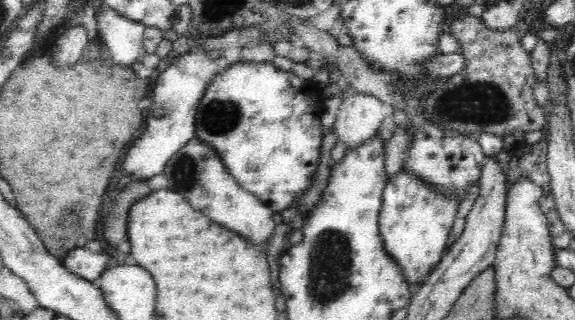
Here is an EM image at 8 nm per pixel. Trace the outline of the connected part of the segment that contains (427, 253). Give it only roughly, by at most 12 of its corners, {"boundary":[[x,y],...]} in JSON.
{"boundary":[[405,170],[379,235],[413,290],[445,254],[459,206]]}

